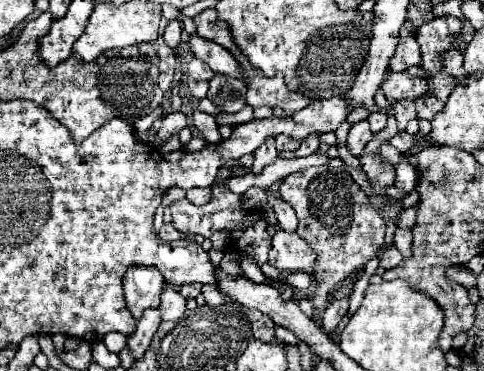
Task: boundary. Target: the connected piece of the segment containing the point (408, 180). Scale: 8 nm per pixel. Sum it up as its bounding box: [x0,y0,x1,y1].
[396,156,418,192]

